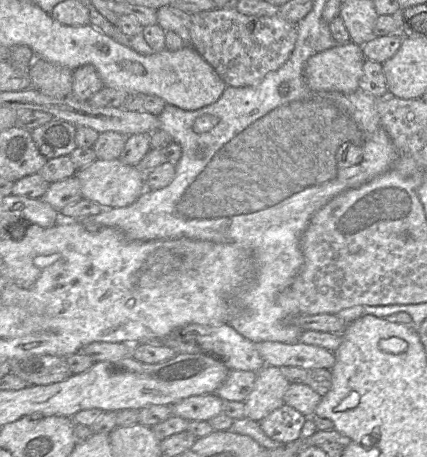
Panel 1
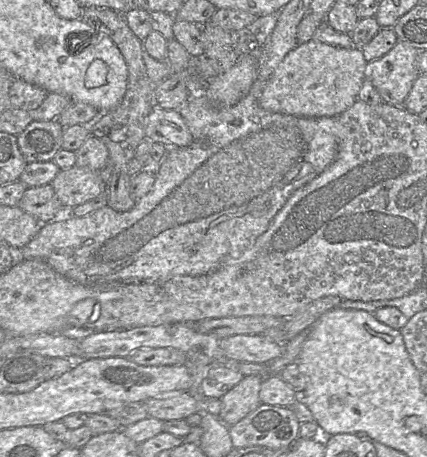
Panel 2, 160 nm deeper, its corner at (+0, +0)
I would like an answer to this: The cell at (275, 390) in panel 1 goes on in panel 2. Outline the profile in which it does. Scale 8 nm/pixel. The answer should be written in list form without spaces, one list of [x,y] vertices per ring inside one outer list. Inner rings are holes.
[[[245,376],[220,398],[221,411],[218,418],[230,426],[258,408],[262,404],[259,398],[262,381],[260,376]]]

